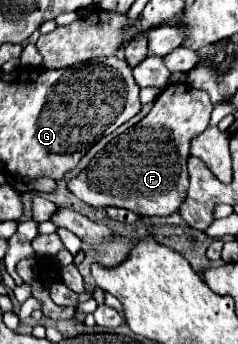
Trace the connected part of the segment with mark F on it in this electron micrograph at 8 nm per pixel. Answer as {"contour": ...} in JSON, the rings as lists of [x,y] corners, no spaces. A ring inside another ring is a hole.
{"contour":[[[169,85],[157,97],[153,109],[147,117],[143,117],[135,127],[127,129],[127,133],[119,135],[111,141],[103,151],[99,151],[91,163],[67,183],[67,189],[91,207],[123,207],[137,215],[171,215],[183,203],[187,189],[189,189],[189,173],[187,173],[187,159],[189,159],[189,143],[195,135],[199,135],[207,125],[213,111],[211,99],[189,85]]]}

